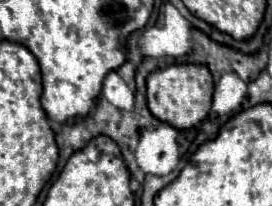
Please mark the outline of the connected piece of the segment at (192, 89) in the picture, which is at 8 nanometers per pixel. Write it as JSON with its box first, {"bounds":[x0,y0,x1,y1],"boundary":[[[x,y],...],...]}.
{"bounds":[146,64,214,130],"boundary":[[[170,64],[166,68],[152,72],[146,80],[146,88],[150,112],[158,120],[172,124],[178,130],[186,130],[198,126],[208,116],[212,106],[214,80],[208,68],[204,68],[202,64]]]}

